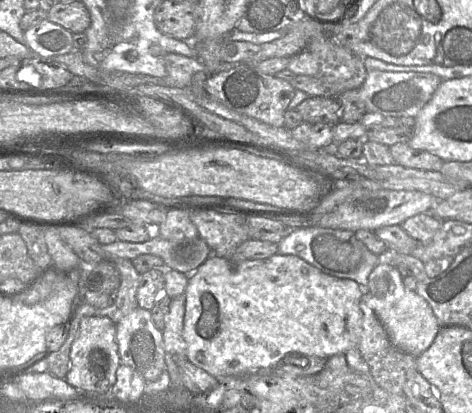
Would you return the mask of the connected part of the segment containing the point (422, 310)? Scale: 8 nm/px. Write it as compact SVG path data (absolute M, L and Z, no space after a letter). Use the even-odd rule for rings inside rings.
M384 263L372 270L364 289L363 301L376 313L392 344L403 352L419 356L431 346L440 330L429 303L416 291L405 287L395 266Z

